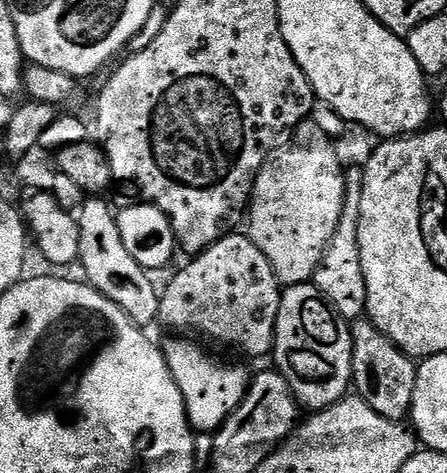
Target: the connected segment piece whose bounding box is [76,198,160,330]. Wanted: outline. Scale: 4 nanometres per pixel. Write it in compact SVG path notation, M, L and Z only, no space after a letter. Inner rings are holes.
M88 198L85 199L84 203L80 205L78 209L78 215L76 216L76 225L78 226L78 250L80 251L80 259L78 261L79 267L84 267L84 276L83 279L87 281L87 283L91 284L96 291L103 294L110 302L114 302L114 306L118 306L118 310L122 310L122 314L126 314L126 318L130 318L130 322L134 322L137 326L142 329L148 330L151 329L151 324L154 325L160 319L160 292L158 291L158 284L156 288L156 284L153 277L150 275L147 268L143 268L142 266L138 266L138 262L134 262L134 258L130 255L130 250L126 250L126 245L122 242L122 230L118 226L118 222L116 221L117 213L112 212L112 208L110 205L104 201L104 198Z

